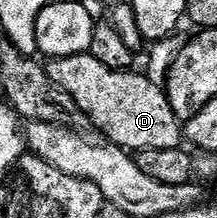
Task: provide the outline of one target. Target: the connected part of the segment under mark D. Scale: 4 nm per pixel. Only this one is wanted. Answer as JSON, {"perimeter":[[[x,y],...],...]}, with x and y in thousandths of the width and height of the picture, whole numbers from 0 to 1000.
{"perimeter":[[[415,248],[382,257],[263,257],[226,271],[212,294],[221,353],[253,376],[272,404],[359,486],[359,505],[382,514],[392,537],[465,606],[475,638],[502,661],[535,661],[544,674],[622,706],[673,688],[783,688],[825,679],[839,661],[839,560],[802,523],[802,505],[774,463],[774,427],[682,344],[627,335],[627,321],[548,330],[507,321],[507,303],[470,303],[452,266]]]}

